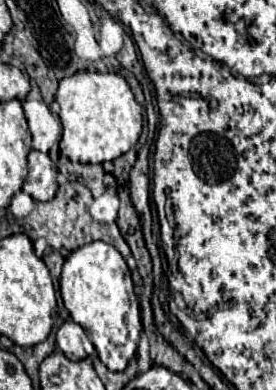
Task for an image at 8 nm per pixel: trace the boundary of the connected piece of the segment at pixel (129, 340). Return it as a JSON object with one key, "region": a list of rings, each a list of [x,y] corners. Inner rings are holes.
{"region":[[[93,241],[85,247],[79,247],[65,259],[59,291],[73,321],[85,327],[91,343],[99,353],[99,359],[111,371],[123,371],[129,359],[137,353],[141,335],[141,311],[133,291],[129,267],[121,253],[103,241]]]}

